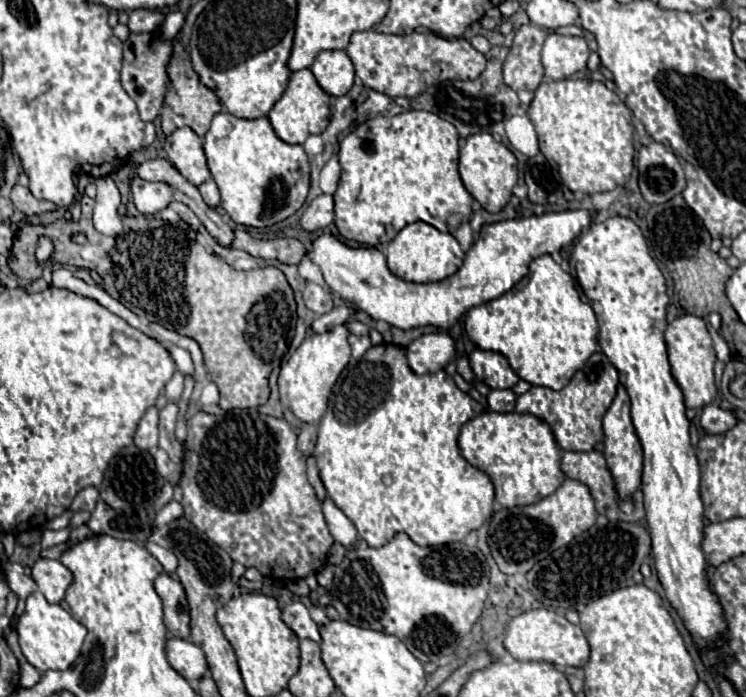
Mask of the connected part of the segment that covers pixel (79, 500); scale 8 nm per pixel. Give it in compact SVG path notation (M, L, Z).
M94 486L84 488L84 490L80 490L80 492L76 494L70 510L72 510L72 512L78 512L78 510L90 510L90 512L92 512L94 506L96 506L96 500L98 500L98 490L96 490Z

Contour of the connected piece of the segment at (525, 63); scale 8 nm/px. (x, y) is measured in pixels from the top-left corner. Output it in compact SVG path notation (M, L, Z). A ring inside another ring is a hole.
M524 24L514 32L514 44L504 62L504 82L512 90L536 90L544 80L540 62L548 32L536 24Z

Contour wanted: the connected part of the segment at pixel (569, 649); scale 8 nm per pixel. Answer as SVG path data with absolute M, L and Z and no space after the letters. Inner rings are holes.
M546 608L528 610L528 612L516 616L508 626L504 646L516 660L550 662L550 664L558 664L558 666L582 668L590 656L590 648L588 648L582 628L570 624L564 616L560 616L552 610L546 610Z

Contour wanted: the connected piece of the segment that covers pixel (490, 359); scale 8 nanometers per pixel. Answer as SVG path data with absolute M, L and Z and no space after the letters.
M476 348L470 354L470 368L476 374L476 378L488 384L490 388L512 388L520 380L510 368L506 356L500 352Z

